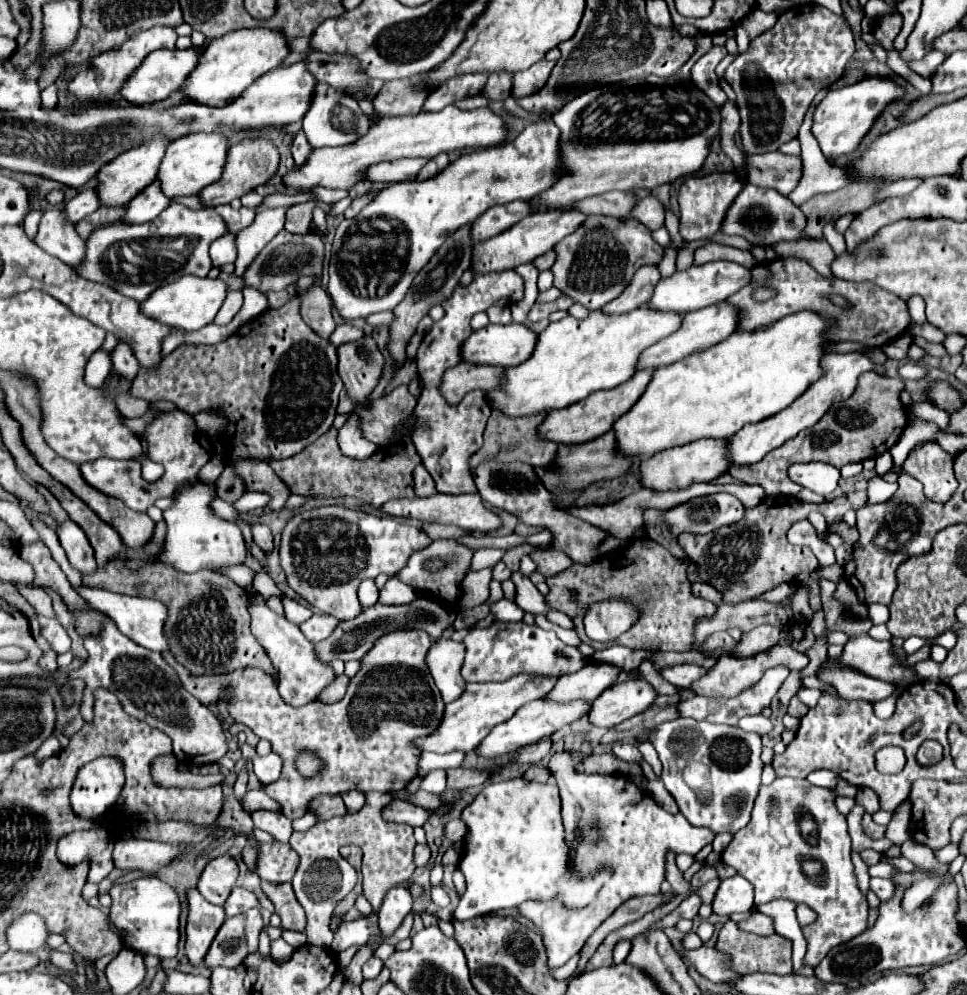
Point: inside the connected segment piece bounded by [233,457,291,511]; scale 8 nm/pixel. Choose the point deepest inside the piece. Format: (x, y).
(258, 476)

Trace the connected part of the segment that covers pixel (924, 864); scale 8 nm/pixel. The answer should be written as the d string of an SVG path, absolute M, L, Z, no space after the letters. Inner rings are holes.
M909 839L909 841L905 841L905 843L901 845L901 855L907 857L907 859L911 859L911 861L917 865L915 869L929 869L929 871L933 871L931 877L939 877L939 875L943 875L943 873L949 869L949 865L941 865L941 863L933 857L933 851L931 851L929 847L919 845L919 843L915 843L913 839Z

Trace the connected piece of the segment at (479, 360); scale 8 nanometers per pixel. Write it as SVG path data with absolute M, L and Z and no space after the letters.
M487 325L483 329L471 331L469 339L461 345L461 359L475 365L519 365L523 363L533 347L535 333L525 325Z

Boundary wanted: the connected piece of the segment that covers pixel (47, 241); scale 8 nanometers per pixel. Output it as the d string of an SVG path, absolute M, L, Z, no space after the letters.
M59 205L45 211L33 243L63 263L77 267L77 263L85 259L85 245L83 239L75 233L73 225L61 215L61 209L63 207Z

